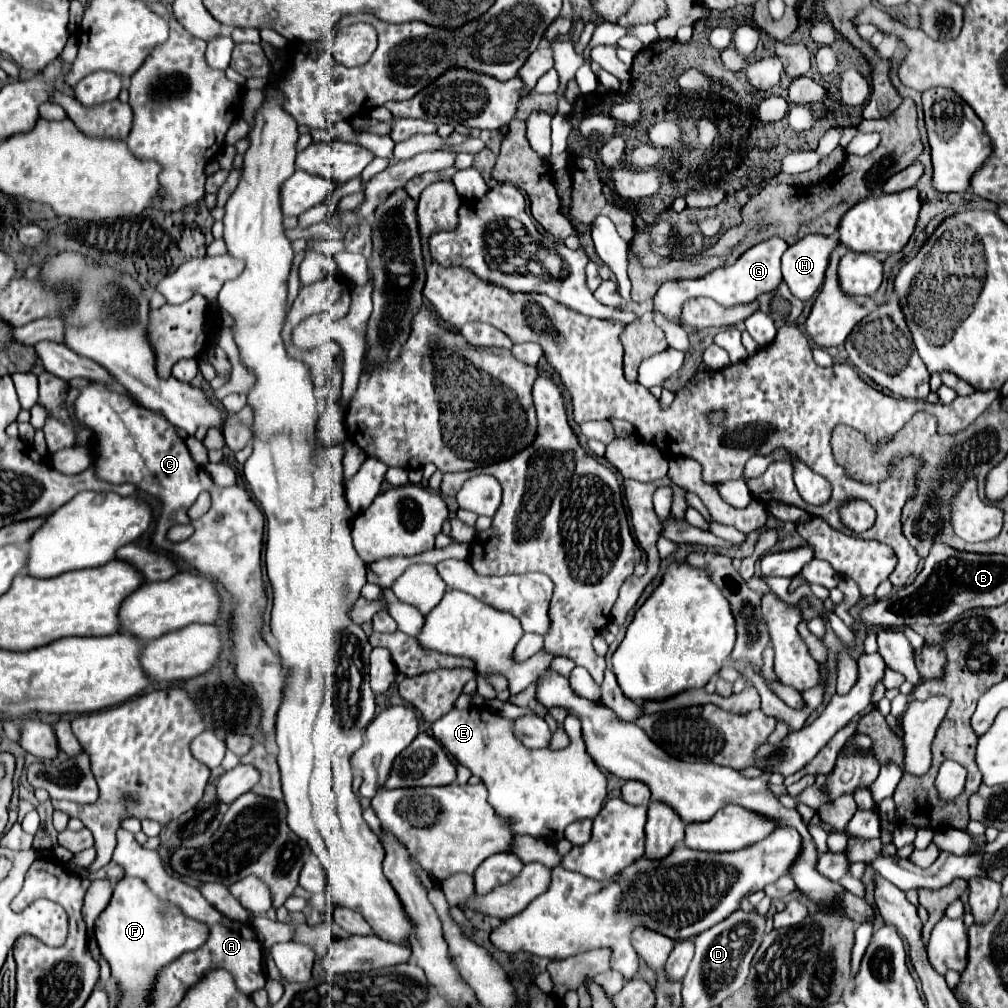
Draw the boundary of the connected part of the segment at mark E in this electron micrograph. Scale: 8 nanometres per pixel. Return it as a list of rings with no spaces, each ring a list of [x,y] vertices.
[[[472,706],[468,710],[454,708],[440,720],[432,724],[432,736],[448,750],[448,754],[470,768],[472,774],[476,774],[486,790],[488,790],[488,802],[490,806],[500,814],[514,820],[514,832],[518,834],[530,834],[534,838],[550,838],[552,842],[558,842],[564,838],[564,828],[576,820],[582,818],[594,818],[604,804],[606,798],[606,776],[602,770],[594,764],[594,760],[586,752],[586,744],[581,735],[581,722],[578,718],[568,715],[563,728],[570,737],[570,744],[560,750],[532,750],[526,748],[516,736],[514,736],[514,720],[502,718],[494,712],[486,712],[484,706]]]

